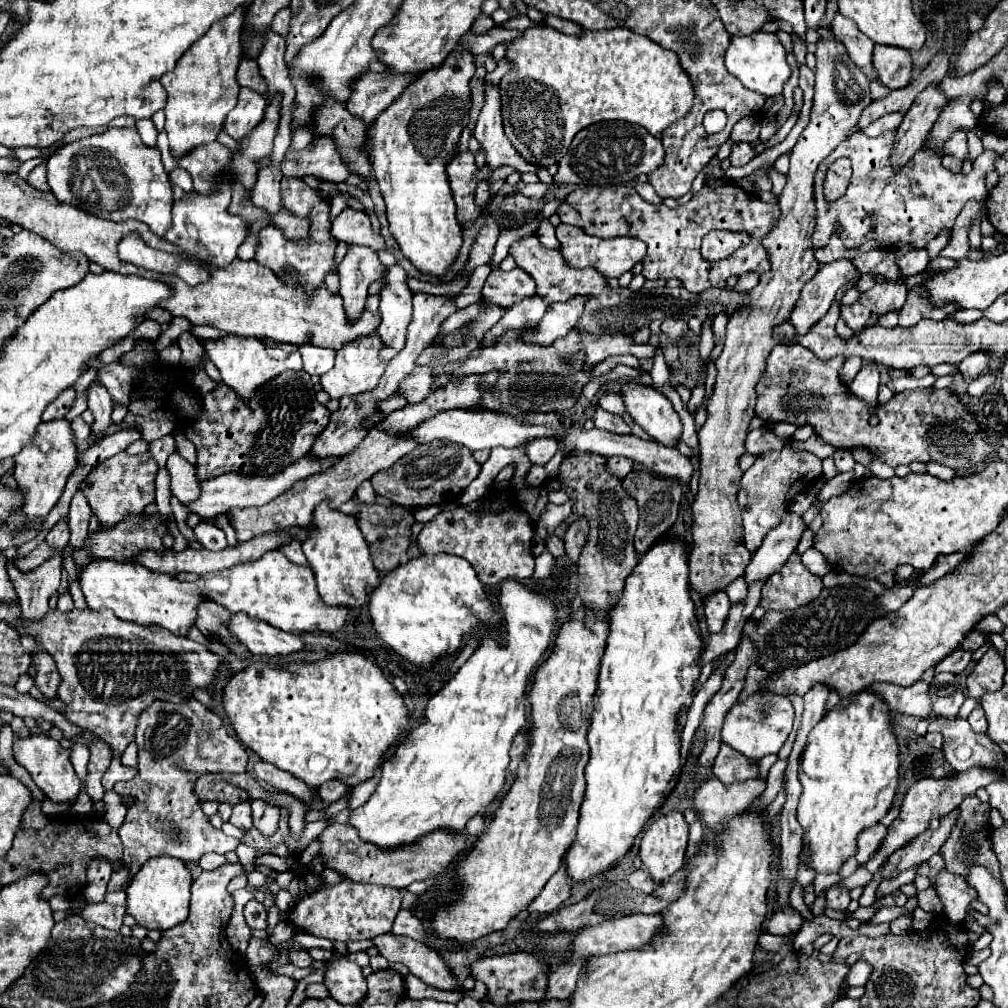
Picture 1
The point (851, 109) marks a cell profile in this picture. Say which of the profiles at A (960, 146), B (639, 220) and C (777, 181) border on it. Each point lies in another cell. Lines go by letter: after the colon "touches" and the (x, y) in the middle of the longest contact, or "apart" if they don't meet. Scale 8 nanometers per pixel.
A: apart
B: touches (765, 246)
C: touches (783, 186)

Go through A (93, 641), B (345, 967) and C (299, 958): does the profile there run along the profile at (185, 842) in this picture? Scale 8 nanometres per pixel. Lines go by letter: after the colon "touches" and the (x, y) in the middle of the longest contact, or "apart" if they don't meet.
A: touches (151, 704)
B: apart
C: apart

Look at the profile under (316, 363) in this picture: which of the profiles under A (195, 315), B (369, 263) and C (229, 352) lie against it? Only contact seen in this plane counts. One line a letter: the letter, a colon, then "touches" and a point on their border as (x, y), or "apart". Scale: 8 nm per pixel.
A: touches (318, 346)
B: apart
C: touches (301, 359)

